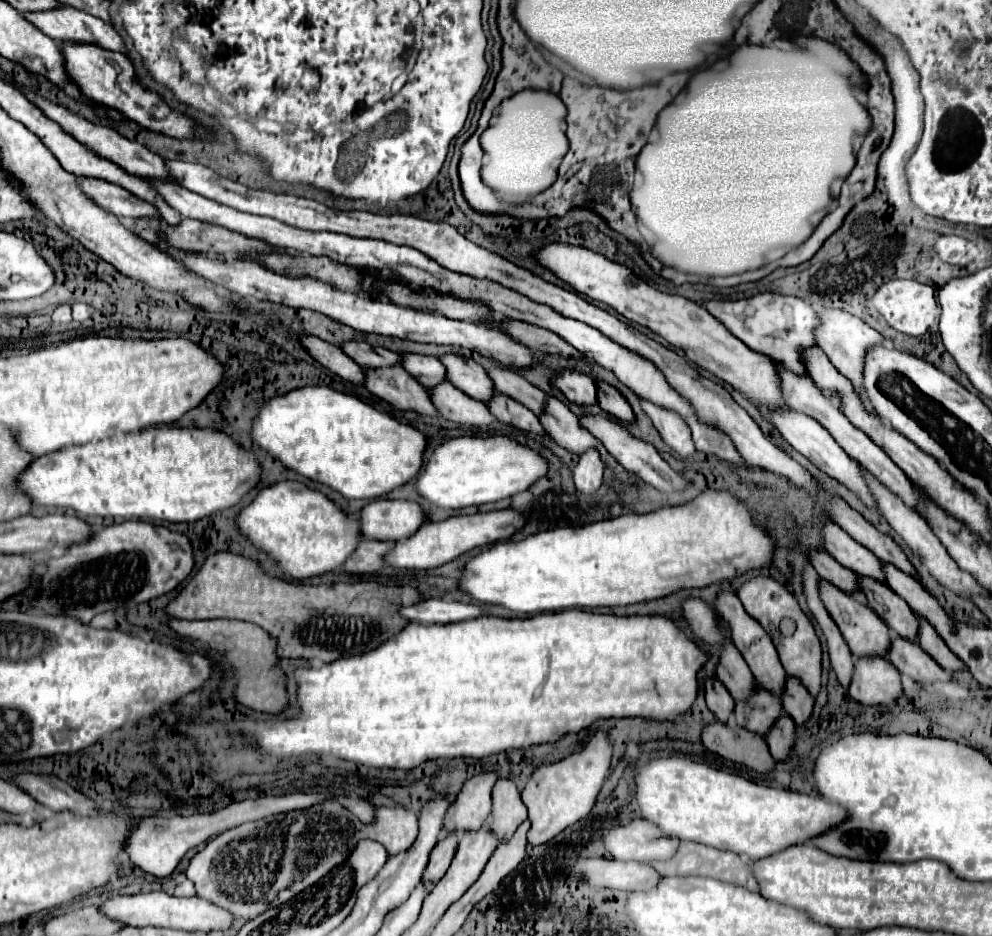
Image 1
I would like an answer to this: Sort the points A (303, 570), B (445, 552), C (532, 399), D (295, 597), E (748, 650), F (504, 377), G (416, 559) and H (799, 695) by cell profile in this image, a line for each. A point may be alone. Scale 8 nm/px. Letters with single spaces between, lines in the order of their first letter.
A
B G
C F
D
E
H

